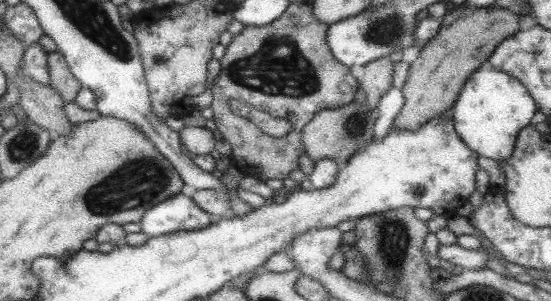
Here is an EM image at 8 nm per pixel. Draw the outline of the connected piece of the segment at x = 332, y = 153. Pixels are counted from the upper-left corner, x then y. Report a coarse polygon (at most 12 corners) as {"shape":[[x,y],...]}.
{"shape":[[355,100],[304,127],[314,163],[343,167],[374,138],[379,112]]}

